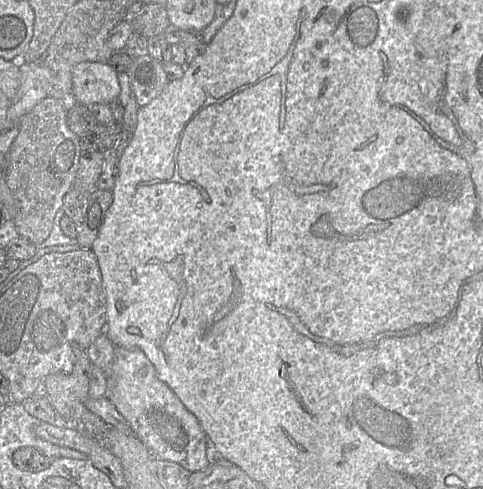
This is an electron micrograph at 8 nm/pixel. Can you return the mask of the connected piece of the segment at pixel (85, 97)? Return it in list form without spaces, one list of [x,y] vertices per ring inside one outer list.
[[[81,62],[72,71],[72,98],[83,105],[109,104],[120,94],[118,73],[108,64]]]

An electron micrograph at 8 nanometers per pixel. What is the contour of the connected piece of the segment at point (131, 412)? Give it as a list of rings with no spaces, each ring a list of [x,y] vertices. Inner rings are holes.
[[[115,346],[114,360],[107,371],[107,397],[156,458],[180,464],[189,472],[206,469],[211,451],[197,418],[176,394],[162,382],[153,364],[138,348]]]

